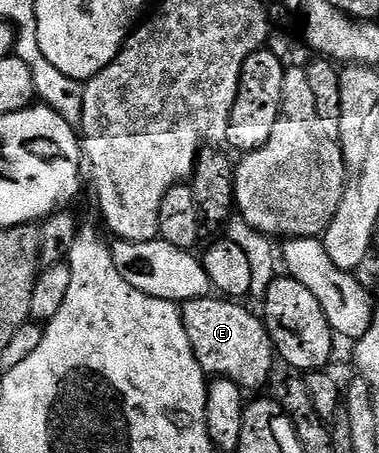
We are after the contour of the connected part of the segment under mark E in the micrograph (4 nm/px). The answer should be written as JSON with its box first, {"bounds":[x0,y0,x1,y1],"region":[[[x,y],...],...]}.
{"bounds":[181,293,277,393],"region":[[[211,293],[200,299],[187,299],[181,305],[183,324],[204,375],[233,381],[247,393],[259,393],[271,379],[277,354],[264,320],[243,306],[247,305]]]}

